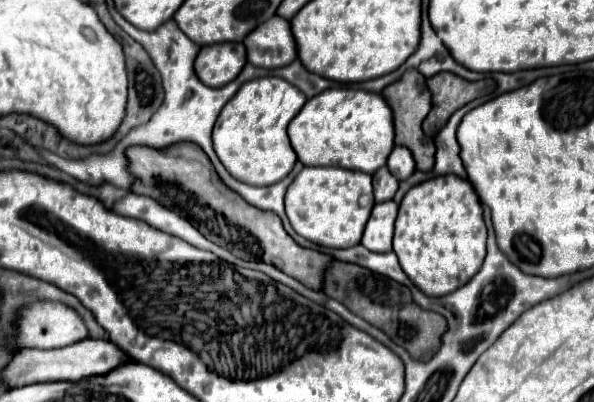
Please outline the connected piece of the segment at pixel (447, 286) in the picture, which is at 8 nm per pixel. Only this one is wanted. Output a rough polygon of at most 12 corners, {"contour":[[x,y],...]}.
{"contour":[[412,186],[394,252],[428,296],[466,284],[486,256],[474,186]]}

